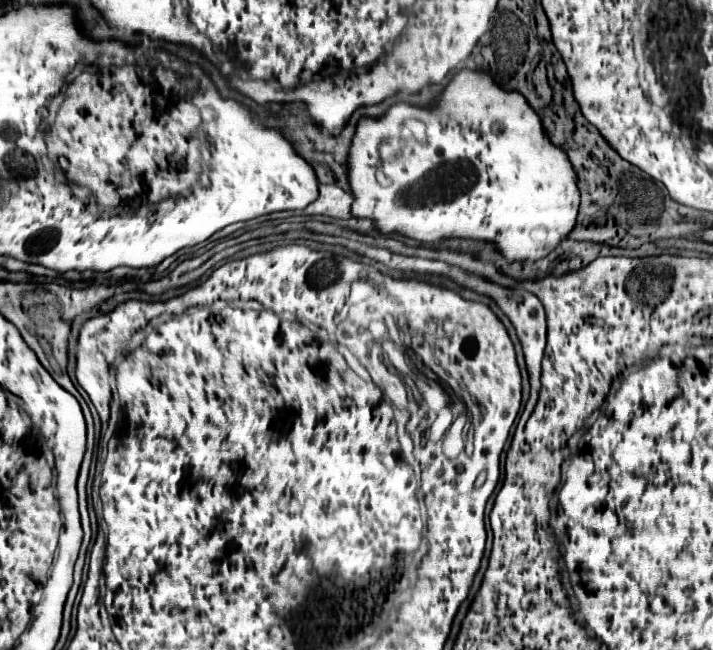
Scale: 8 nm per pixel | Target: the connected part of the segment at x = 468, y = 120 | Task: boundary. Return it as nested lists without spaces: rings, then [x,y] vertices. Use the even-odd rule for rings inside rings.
[[[460,70],[452,78],[452,82],[446,86],[446,90],[440,98],[440,106],[436,110],[418,110],[418,108],[412,108],[408,104],[396,104],[396,106],[390,108],[388,116],[384,116],[382,120],[360,120],[356,136],[352,140],[348,168],[350,168],[348,176],[350,176],[352,196],[354,196],[352,216],[374,218],[382,234],[400,232],[400,234],[416,238],[420,242],[434,242],[434,240],[440,240],[440,238],[492,240],[492,242],[496,242],[498,250],[510,262],[512,260],[538,260],[538,258],[550,254],[558,246],[558,242],[574,228],[576,214],[578,214],[578,204],[580,204],[580,192],[578,192],[578,186],[576,186],[576,174],[572,170],[572,164],[568,162],[568,158],[564,156],[564,152],[560,148],[556,148],[548,142],[548,138],[544,136],[544,130],[542,130],[540,118],[526,104],[524,96],[520,96],[518,92],[500,90],[484,72],[476,72],[476,70]],[[421,124],[426,126],[426,140],[428,140],[426,146],[420,146],[414,140],[413,133]]]

